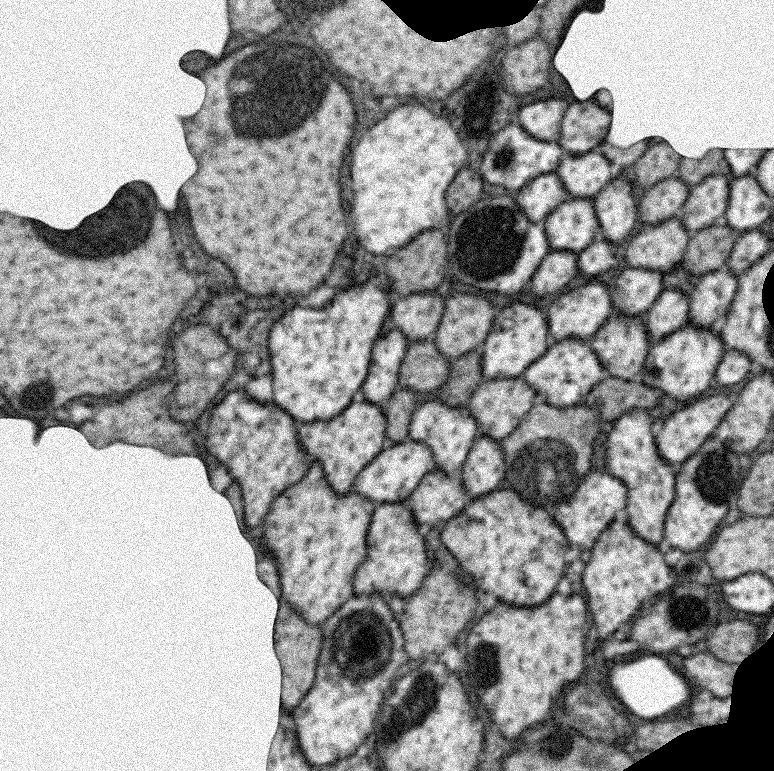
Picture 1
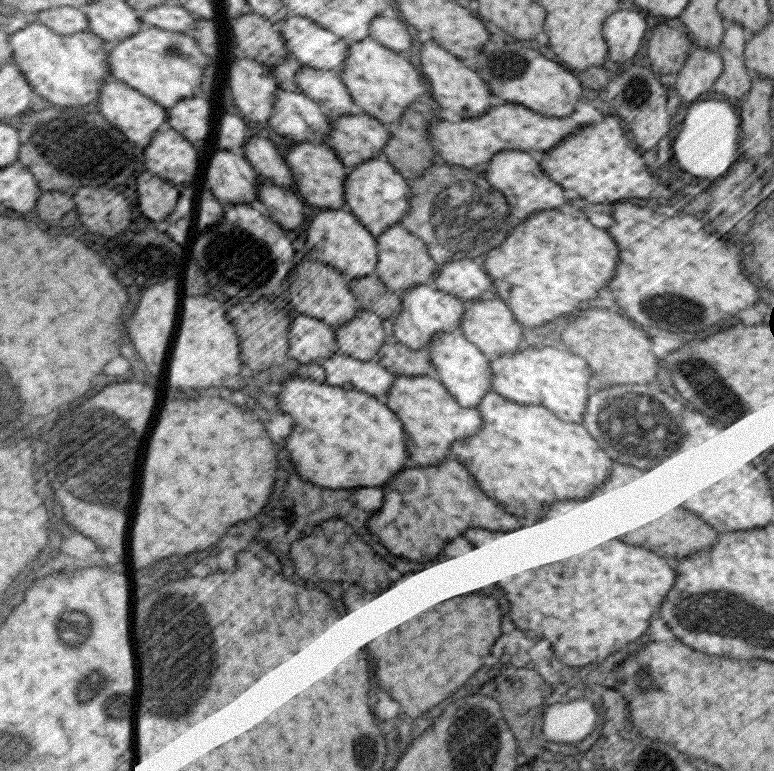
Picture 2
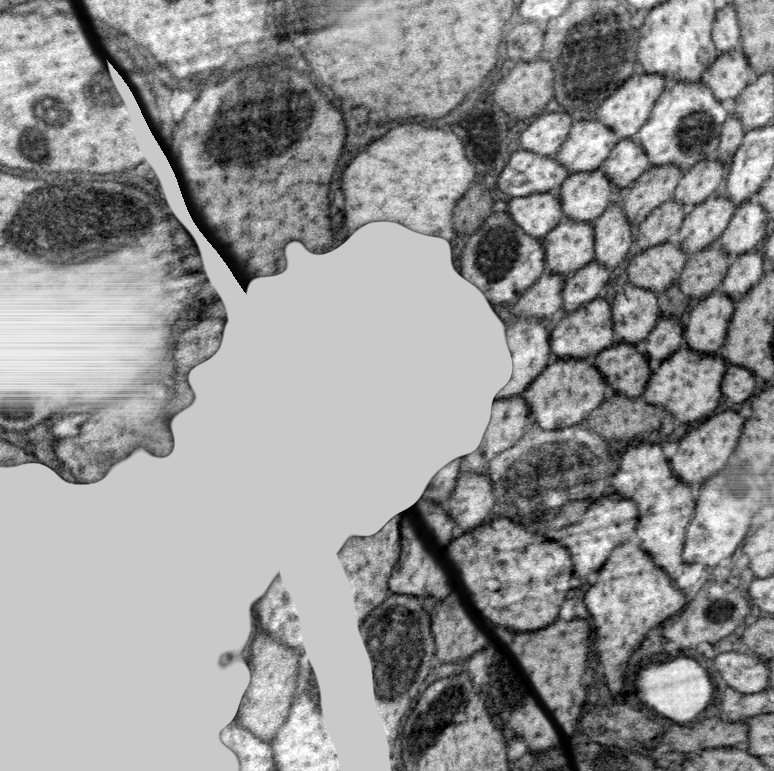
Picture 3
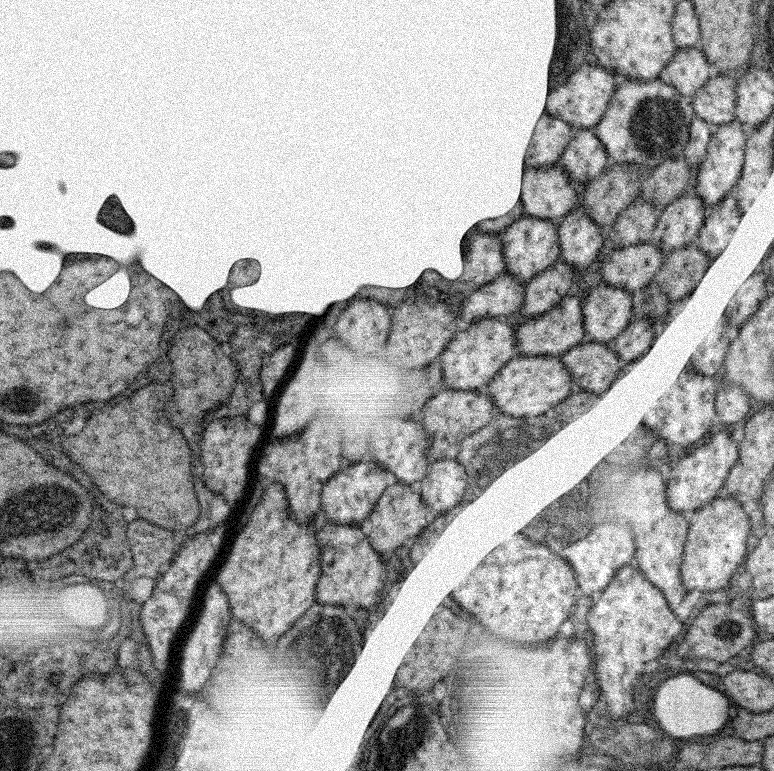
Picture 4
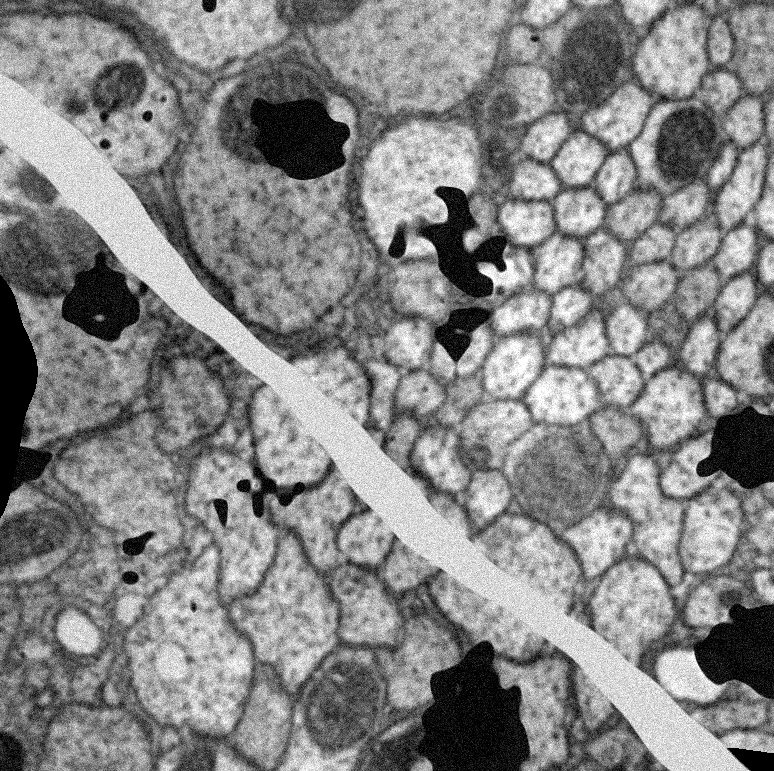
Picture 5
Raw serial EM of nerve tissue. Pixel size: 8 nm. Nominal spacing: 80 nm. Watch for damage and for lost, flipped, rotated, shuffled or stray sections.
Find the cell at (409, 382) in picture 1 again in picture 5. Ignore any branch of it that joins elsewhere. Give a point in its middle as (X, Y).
(419, 395)

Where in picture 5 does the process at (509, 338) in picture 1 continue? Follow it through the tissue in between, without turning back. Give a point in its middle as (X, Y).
(516, 361)

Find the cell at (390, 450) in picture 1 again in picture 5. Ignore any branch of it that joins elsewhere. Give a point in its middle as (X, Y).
(364, 541)

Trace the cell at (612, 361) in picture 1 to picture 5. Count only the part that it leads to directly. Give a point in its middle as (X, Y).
(619, 380)

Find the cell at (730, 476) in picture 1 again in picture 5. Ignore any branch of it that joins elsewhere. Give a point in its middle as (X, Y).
(713, 528)

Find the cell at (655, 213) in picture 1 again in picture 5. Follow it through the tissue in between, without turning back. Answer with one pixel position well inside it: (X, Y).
(656, 244)

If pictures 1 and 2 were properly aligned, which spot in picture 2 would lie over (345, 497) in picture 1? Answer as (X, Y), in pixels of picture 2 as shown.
(473, 416)

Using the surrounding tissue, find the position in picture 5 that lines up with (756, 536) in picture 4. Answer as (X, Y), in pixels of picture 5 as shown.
(751, 512)

